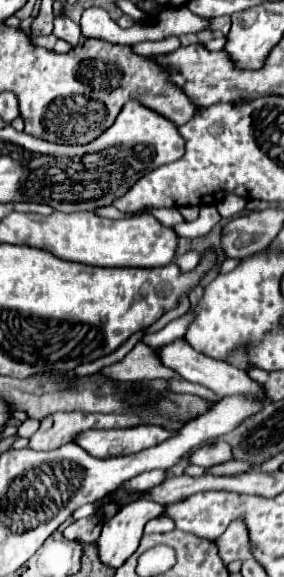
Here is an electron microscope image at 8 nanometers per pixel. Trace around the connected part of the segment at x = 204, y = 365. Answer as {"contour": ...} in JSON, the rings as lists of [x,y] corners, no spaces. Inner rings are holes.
{"contour":[[[174,339],[172,343],[162,345],[162,347],[158,349],[158,359],[162,361],[164,367],[174,369],[174,371],[180,373],[186,381],[200,383],[200,385],[212,389],[220,399],[222,399],[222,397],[228,397],[228,395],[236,395],[236,393],[246,393],[246,395],[250,393],[250,395],[254,395],[254,397],[264,397],[264,401],[268,401],[266,395],[264,395],[264,389],[262,389],[256,381],[252,381],[244,371],[240,371],[240,369],[236,369],[236,367],[232,367],[232,365],[228,365],[228,363],[222,363],[222,361],[212,361],[210,357],[194,351],[184,339]]]}

